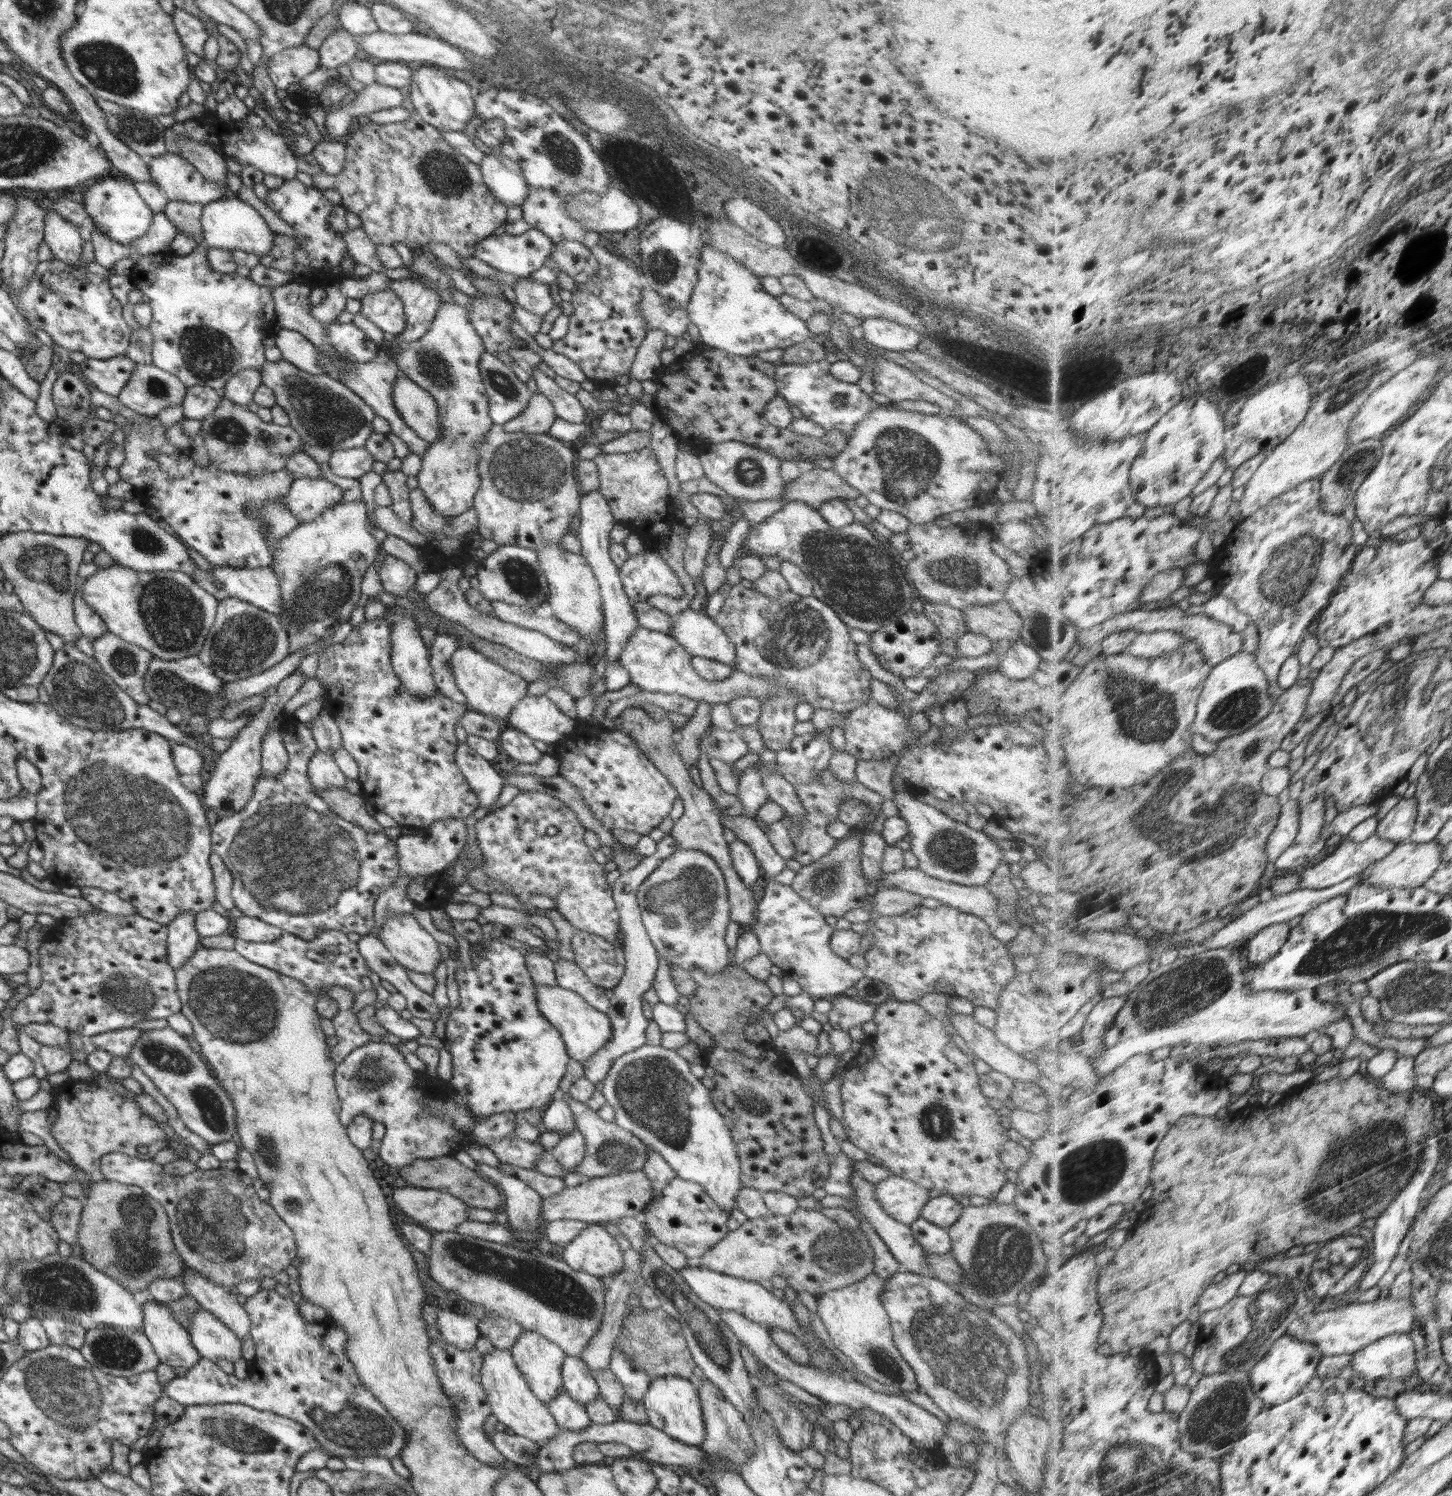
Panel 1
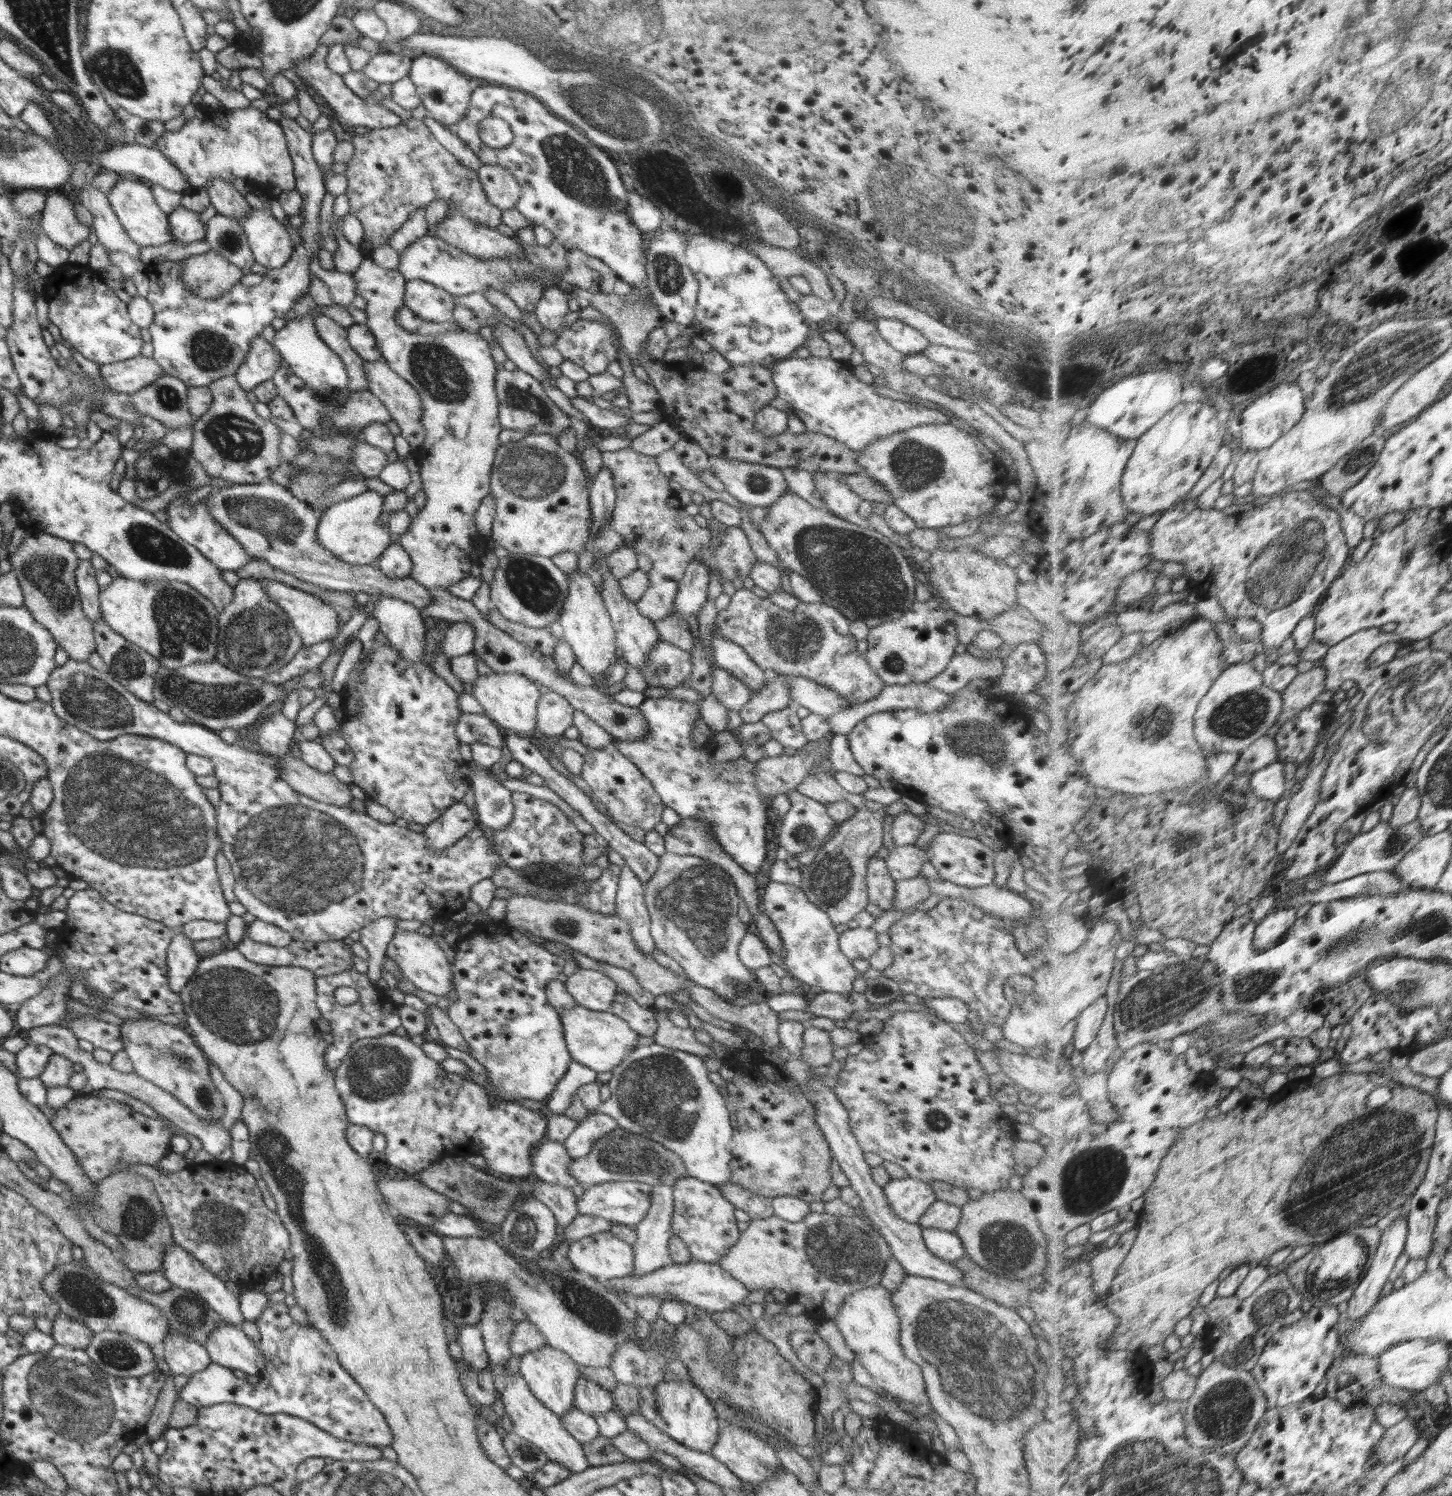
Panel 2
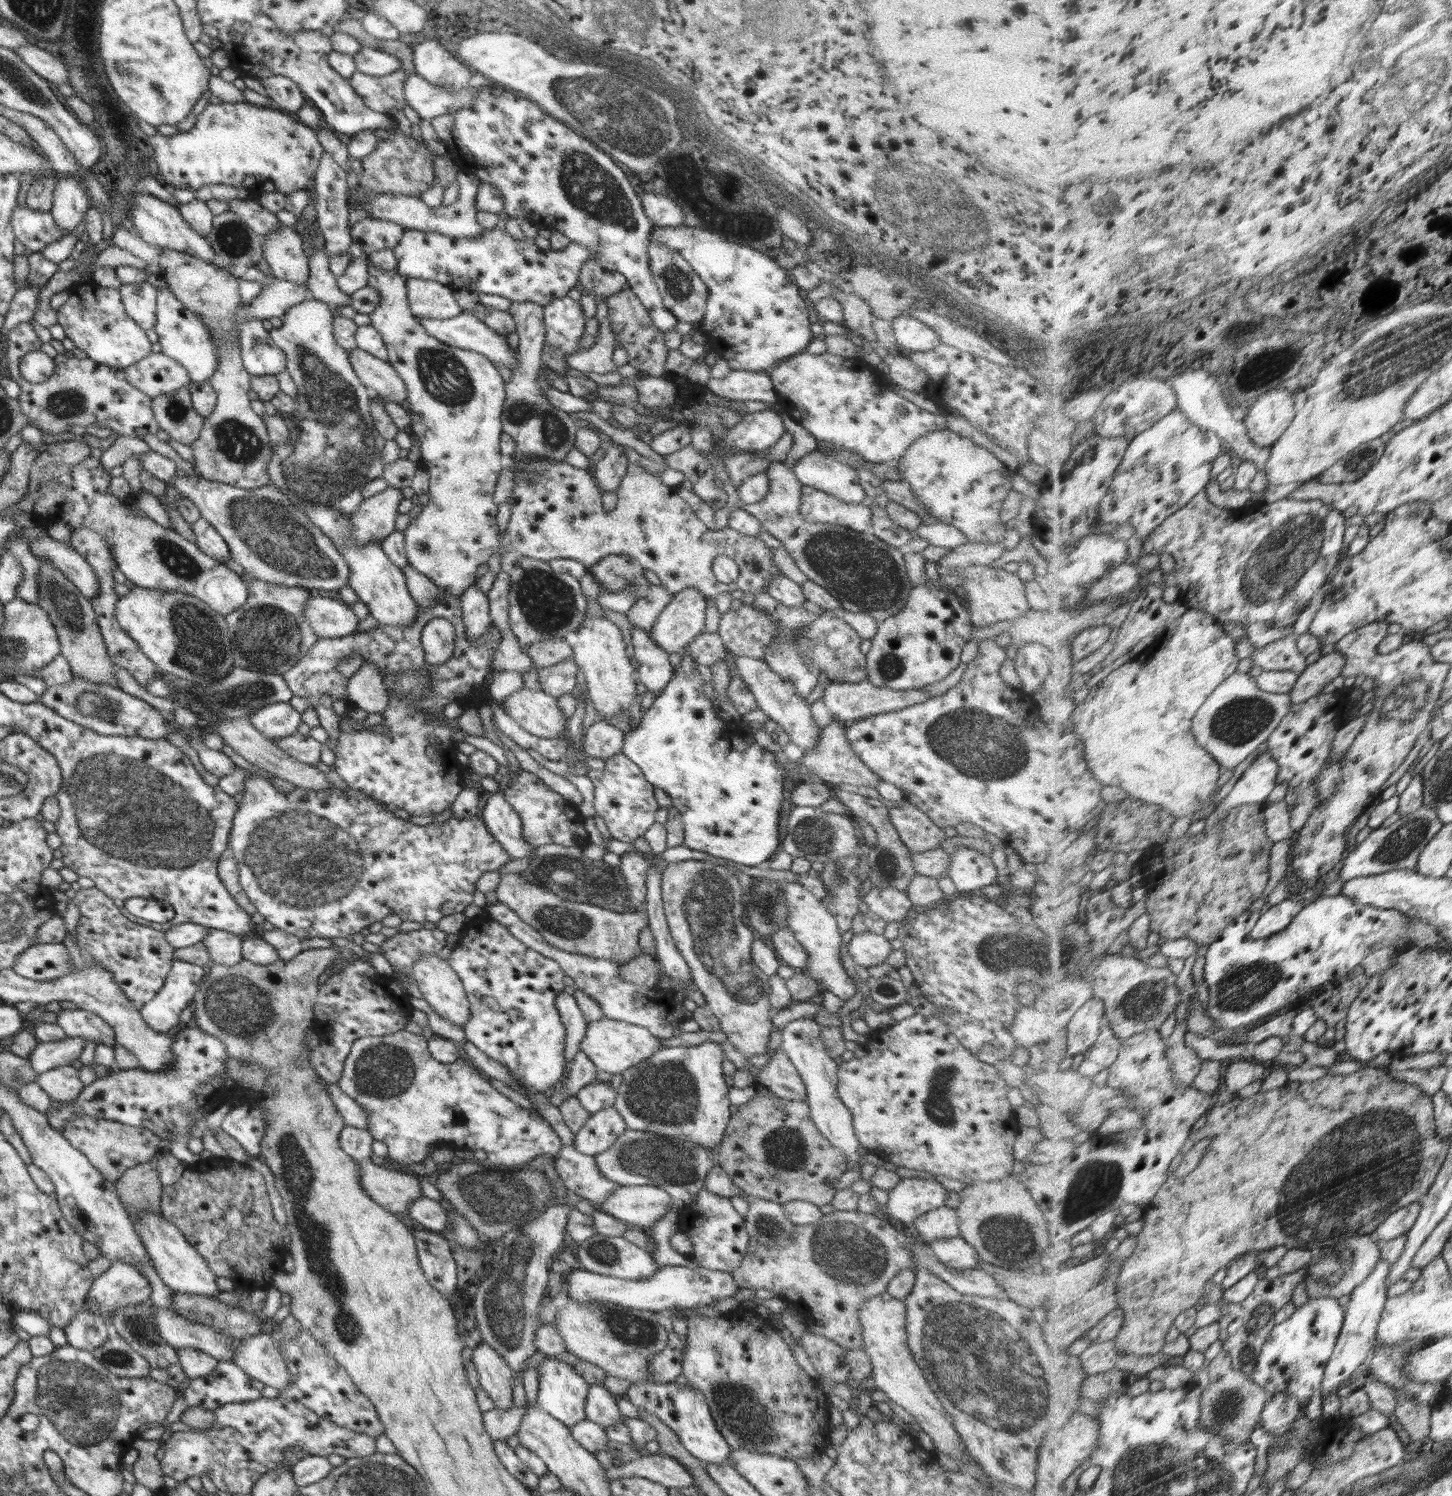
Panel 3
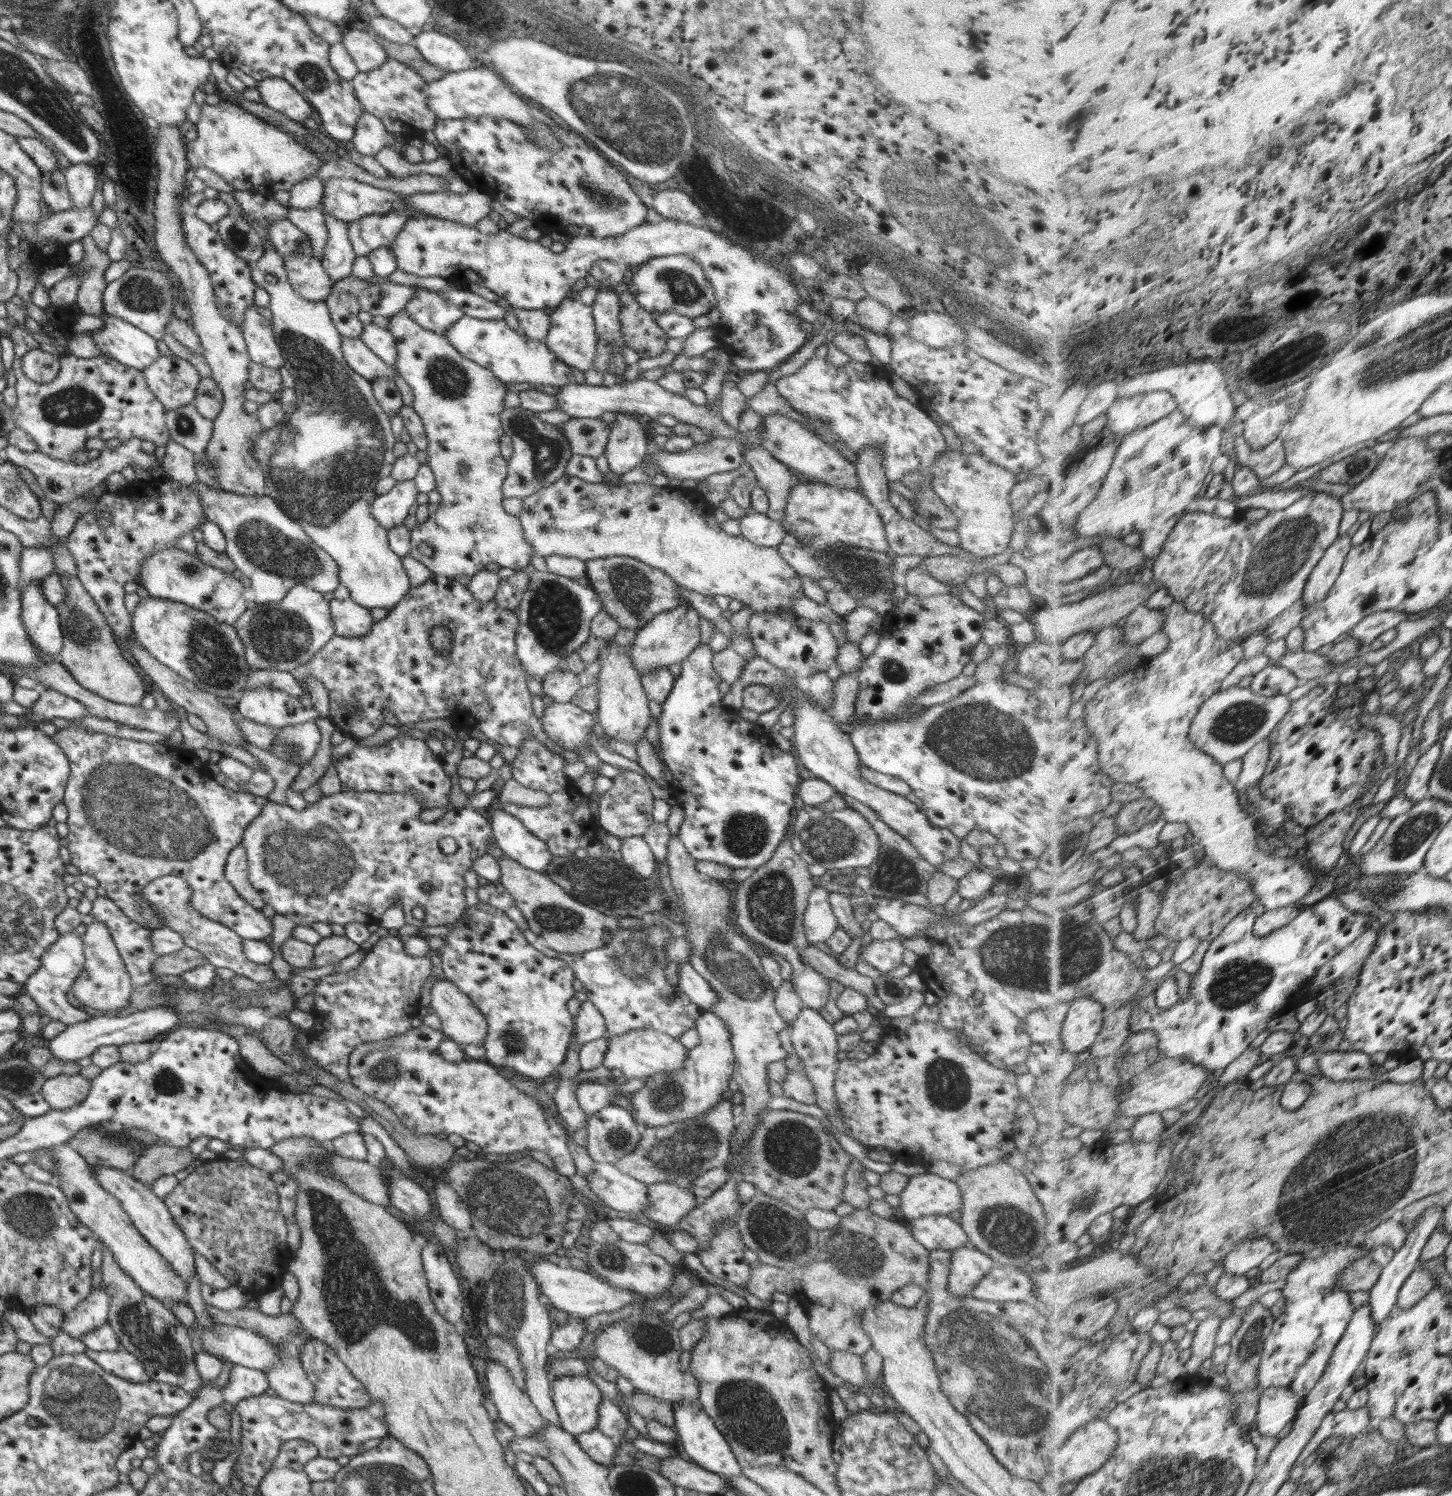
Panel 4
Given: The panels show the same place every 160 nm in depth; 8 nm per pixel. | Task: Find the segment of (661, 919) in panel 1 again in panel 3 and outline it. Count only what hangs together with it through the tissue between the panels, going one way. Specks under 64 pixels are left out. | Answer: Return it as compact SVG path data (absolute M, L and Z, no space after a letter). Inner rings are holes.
M694 859L682 860L674 862L670 868L662 871L661 894L672 942L686 962L693 982L704 995L708 1008L720 1021L721 1031L726 1034L725 1042L734 1046L747 1059L766 1053L773 1028L770 1018L773 1008L769 1003L771 986L769 976L757 968L752 960L750 948L754 943L754 934L753 930L742 922L745 914L744 889L738 879L724 865Z

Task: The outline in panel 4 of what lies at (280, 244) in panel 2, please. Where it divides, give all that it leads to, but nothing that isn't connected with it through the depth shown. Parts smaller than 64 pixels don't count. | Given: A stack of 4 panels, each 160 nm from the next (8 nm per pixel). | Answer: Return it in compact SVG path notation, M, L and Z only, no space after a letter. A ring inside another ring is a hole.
M293 252L282 258L288 280L296 294L309 301L325 302L334 281L326 274L321 261L299 252Z

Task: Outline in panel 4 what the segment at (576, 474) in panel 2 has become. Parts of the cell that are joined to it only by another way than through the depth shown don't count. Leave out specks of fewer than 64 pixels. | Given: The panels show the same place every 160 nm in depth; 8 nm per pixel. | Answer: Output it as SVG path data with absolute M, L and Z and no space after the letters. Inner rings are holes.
M564 473L564 477L558 479L552 487L548 486L546 489L535 492L523 500L522 511L517 515L523 526L522 534L526 538L526 542L534 548L534 552L542 558L558 554L568 556L568 558L578 558L584 562L592 559L608 558L608 557L630 557L636 558L645 562L652 568L660 569L664 574L667 574L677 585L683 586L686 590L699 592L704 596L727 596L734 600L740 600L745 606L753 610L753 612L771 612L772 614L790 613L794 614L793 602L795 598L803 595L803 588L800 581L800 575L796 570L779 554L777 549L771 547L764 547L753 544L739 536L729 536L726 534L719 522L714 518L715 511L712 504L706 503L704 496L698 490L684 490L682 488L672 488L668 484L660 485L654 482L652 484L628 484L623 483L622 486L604 486L602 484L588 483L576 476L570 476Z

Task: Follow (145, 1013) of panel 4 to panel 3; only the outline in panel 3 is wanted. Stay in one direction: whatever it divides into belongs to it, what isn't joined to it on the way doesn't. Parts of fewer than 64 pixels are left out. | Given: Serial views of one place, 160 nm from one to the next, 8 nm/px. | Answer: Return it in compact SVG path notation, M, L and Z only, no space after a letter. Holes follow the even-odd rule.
M174 959L162 988L154 995L152 1000L143 1003L139 1009L142 1019L148 1024L148 1027L156 1033L175 1032L181 1027L180 1015L187 1006L191 1005L198 987L203 983L203 978L207 973L207 968L190 962ZM64 1037L52 1042L38 1042L28 1060L34 1072L39 1075L58 1066L70 1065L79 1058L88 1039L82 1037Z

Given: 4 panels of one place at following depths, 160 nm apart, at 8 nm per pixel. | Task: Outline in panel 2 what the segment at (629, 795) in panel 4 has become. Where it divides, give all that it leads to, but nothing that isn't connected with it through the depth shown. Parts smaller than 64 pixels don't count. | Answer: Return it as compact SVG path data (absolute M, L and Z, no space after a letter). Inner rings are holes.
M612 742L600 749L589 748L588 755L584 758L581 777L590 785L596 798L604 804L611 818L616 822L638 826L645 832L654 830L654 826L661 821L665 803L661 801L652 783L642 771L617 751L615 743Z

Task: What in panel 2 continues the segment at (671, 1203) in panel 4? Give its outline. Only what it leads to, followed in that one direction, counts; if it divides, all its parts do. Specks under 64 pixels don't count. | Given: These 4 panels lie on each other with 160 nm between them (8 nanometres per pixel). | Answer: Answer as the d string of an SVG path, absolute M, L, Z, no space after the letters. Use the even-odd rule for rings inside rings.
M625 1180L624 1182L603 1182L594 1184L584 1191L584 1195L576 1201L579 1215L600 1217L613 1223L635 1227L649 1211L652 1187L644 1182Z

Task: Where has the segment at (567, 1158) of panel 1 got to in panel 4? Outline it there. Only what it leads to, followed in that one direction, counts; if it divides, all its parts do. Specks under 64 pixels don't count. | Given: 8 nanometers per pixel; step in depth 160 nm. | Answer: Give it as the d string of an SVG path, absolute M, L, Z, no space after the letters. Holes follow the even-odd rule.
M614 1104L604 1106L602 1110L589 1115L586 1128L588 1154L595 1162L612 1165L637 1149L646 1130L646 1126L639 1125L624 1107Z

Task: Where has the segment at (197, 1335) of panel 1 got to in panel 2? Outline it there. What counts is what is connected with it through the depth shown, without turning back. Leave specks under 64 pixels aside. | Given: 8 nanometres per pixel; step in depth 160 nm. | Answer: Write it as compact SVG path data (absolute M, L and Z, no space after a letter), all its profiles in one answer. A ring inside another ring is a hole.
M224 1322L208 1335L203 1344L211 1362L228 1369L240 1370L247 1375L262 1378L266 1369L264 1355L259 1347L246 1337L241 1327Z

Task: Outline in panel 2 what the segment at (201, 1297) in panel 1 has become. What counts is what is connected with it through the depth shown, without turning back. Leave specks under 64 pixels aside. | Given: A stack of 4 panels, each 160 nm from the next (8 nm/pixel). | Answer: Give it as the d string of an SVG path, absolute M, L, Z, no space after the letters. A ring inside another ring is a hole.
M172 1243L164 1250L162 1259L162 1271L168 1282L172 1286L198 1293L209 1306L210 1310L215 1310L229 1325L240 1327L244 1322L242 1311L239 1307L240 1294L231 1292L226 1289L224 1281L220 1280L215 1274L212 1274L200 1261L192 1256L184 1247Z

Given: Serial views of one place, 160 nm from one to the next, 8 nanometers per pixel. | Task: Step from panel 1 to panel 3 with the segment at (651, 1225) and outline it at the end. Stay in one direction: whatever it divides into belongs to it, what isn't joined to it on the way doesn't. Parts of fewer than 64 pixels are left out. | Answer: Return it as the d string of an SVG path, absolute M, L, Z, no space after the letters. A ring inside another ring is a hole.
M705 1188L700 1189L695 1197L695 1202L690 1206L694 1210L694 1226L687 1233L694 1248L689 1257L702 1268L732 1273L747 1254L750 1236L745 1229L743 1218L732 1207L728 1197L714 1194Z

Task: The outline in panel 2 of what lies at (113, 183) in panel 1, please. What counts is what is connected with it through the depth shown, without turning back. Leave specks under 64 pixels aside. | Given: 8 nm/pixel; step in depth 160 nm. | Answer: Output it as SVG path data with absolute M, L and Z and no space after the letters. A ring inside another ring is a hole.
M133 177L122 178L118 181L110 194L107 196L109 205L117 214L118 220L124 227L124 232L128 234L130 240L135 244L143 246L160 246L174 242L167 214L164 213L150 191L150 184Z

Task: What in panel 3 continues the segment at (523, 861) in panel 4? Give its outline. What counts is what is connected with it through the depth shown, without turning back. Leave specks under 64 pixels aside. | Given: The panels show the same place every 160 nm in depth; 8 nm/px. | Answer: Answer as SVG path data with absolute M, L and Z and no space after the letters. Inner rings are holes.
M495 792L483 802L486 806L482 810L481 819L502 848L516 860L531 856L535 848L526 842L522 834L521 818L506 802L504 795Z

